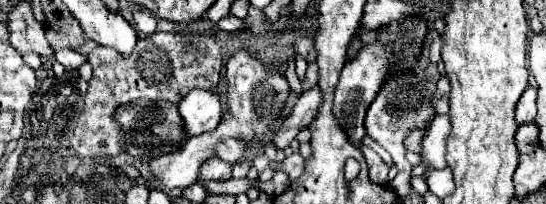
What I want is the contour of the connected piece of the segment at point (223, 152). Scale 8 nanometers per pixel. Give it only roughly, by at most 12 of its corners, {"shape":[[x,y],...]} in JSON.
{"shape":[[223,139],[215,155],[229,165],[239,163],[245,145],[237,139]]}

